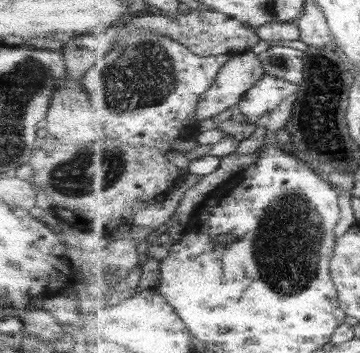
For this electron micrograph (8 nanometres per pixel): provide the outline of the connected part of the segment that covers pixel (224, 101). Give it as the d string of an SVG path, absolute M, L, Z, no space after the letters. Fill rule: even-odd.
M250 51L234 55L220 70L210 90L198 98L201 104L197 106L197 114L194 114L193 119L199 122L213 118L237 105L246 92L266 74L258 56Z

